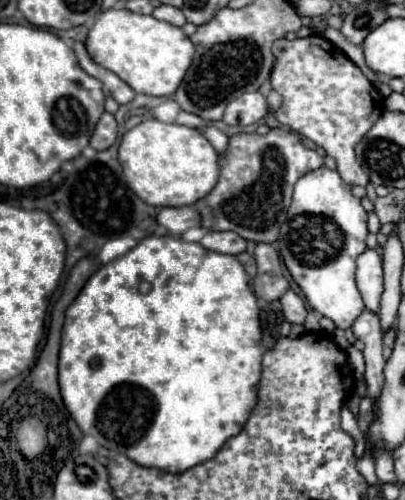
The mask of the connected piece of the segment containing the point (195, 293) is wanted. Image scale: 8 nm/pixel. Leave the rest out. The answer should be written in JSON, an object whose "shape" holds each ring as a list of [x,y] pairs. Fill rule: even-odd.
{"shape":[[[149,236],[143,238],[135,248],[127,254],[115,258],[113,262],[99,266],[99,270],[87,280],[79,296],[67,308],[67,330],[63,324],[61,336],[61,354],[59,354],[59,388],[63,402],[81,428],[83,434],[93,436],[101,446],[121,452],[133,462],[147,468],[161,468],[169,472],[183,472],[193,468],[205,460],[211,460],[217,450],[233,436],[237,436],[247,422],[251,410],[257,404],[257,386],[261,378],[261,358],[263,358],[263,342],[261,342],[260,308],[251,288],[251,278],[235,256],[219,254],[205,250],[197,242],[185,242],[177,236]],[[147,280],[151,282],[151,292],[141,294],[139,284]]]}

